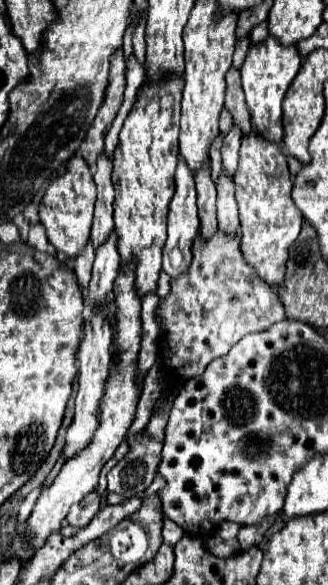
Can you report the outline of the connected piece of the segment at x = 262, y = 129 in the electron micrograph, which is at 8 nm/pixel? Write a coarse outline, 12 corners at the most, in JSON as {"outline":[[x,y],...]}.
{"outline":[[267,36],[241,68],[253,128],[283,138],[281,102],[301,68],[297,48]]}

